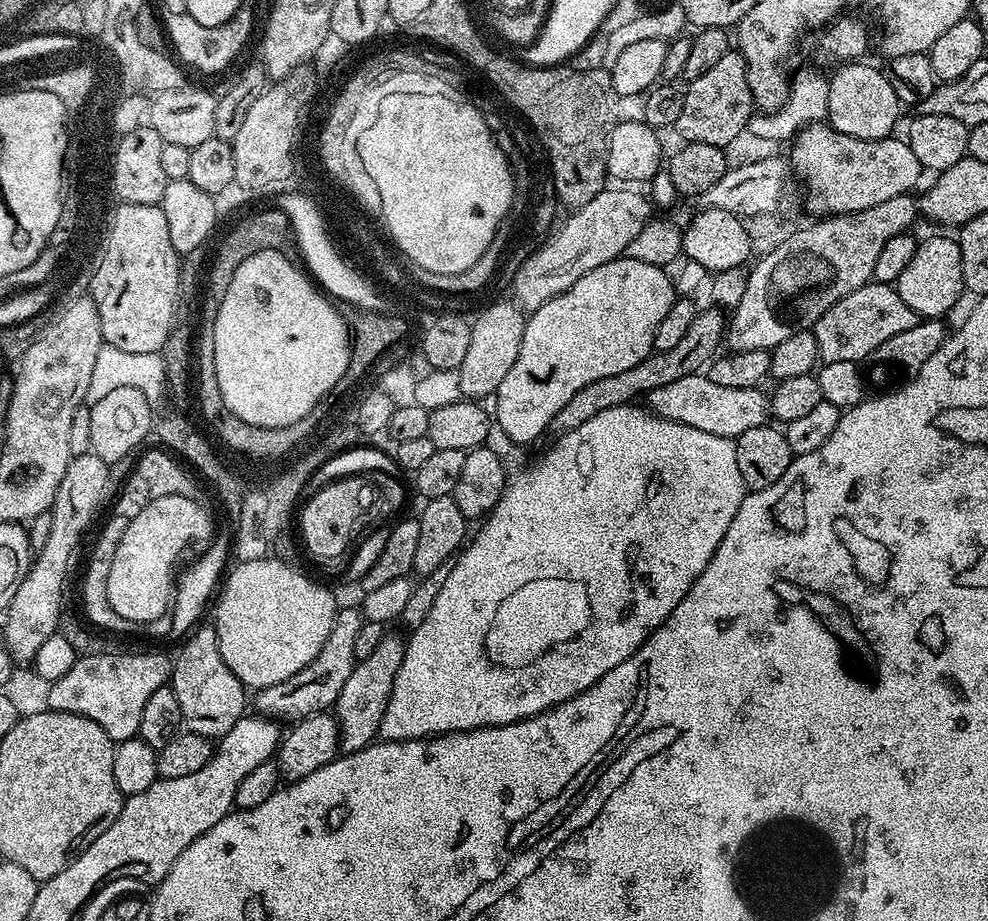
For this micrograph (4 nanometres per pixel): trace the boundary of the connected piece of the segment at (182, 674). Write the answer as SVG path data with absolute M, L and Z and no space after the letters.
M197 627L181 643L180 653L172 660L170 686L178 698L178 706L182 706L182 724L185 729L199 736L219 738L228 733L230 726L245 715L244 695L246 689L234 670L222 662L222 654L218 650L218 638L215 627Z

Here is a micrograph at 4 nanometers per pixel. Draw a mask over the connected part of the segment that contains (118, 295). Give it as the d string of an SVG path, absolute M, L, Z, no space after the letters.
M121 203L114 214L114 224L109 229L109 238L105 241L105 250L99 253L96 273L91 276L91 296L98 310L98 322L102 326L104 344L114 346L118 350L126 350L126 354L150 354L160 352L165 347L170 334L175 304L181 299L180 294L180 260L181 253L174 250L174 242L170 242L170 229L166 226L166 214L159 204L125 204Z

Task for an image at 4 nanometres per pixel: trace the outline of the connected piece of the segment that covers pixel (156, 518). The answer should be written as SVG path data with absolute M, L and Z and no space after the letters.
M178 494L154 498L150 506L146 506L128 522L118 542L118 550L114 550L106 582L106 594L114 614L140 623L154 622L170 612L184 551L191 544L199 540L211 541L214 536L212 520L200 503L199 499L191 500Z

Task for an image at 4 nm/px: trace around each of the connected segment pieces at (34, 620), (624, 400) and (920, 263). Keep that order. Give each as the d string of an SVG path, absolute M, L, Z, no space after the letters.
M92 451L73 456L68 461L66 474L62 474L62 482L50 509L50 534L44 537L42 550L35 553L31 568L16 588L14 598L6 609L8 617L4 620L2 634L6 638L8 653L17 665L31 665L42 642L46 642L46 638L50 638L61 627L60 607L64 604L64 583L68 580L68 567L72 564L72 555L75 554L84 531L91 526L92 519L104 500L104 491L108 488L108 472L110 466Z
M709 307L706 310L697 311L694 321L690 322L685 337L678 342L678 346L674 349L668 352L653 351L642 362L638 362L629 370L622 370L619 374L600 378L590 383L589 386L584 386L582 390L578 390L578 393L574 394L573 398L570 398L570 401L566 402L565 406L558 410L558 414L551 419L549 433L556 438L564 436L603 410L631 403L637 399L636 396L646 396L650 390L666 386L667 383L673 383L679 378L693 376L705 369L719 353L720 349L718 348L720 344L723 345L727 329L725 313L719 307Z
M932 236L929 240L921 239L914 250L914 259L906 266L906 270L902 270L902 274L898 274L894 287L902 298L902 302L906 302L906 306L910 306L910 310L914 310L917 317L947 317L947 312L959 302L960 295L965 295L966 292L962 278L962 250L959 243L948 236Z

